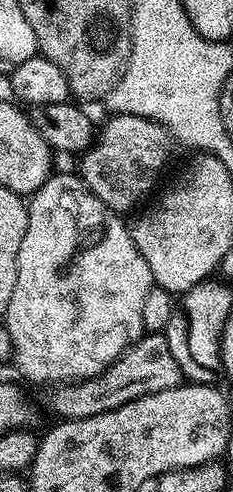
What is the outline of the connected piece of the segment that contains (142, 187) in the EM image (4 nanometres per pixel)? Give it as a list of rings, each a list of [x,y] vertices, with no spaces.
[[[114,113],[107,119],[105,125],[99,126],[96,140],[79,158],[78,176],[108,209],[128,215],[145,204],[144,197],[153,196],[152,188],[159,183],[172,157],[174,139],[161,125],[138,115]]]

